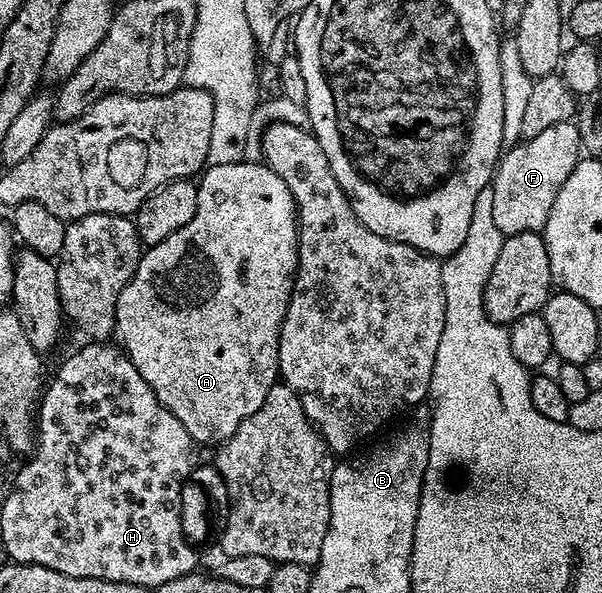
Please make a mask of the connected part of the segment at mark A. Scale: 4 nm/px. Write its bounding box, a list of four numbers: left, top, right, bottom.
[115,160,297,444]

